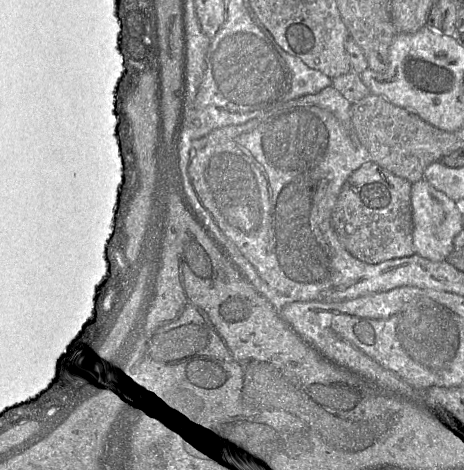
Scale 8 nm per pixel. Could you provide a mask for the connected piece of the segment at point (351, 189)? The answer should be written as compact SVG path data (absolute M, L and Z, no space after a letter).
M369 161L353 171L336 201L332 219L346 250L370 264L415 254L411 205L412 183Z

